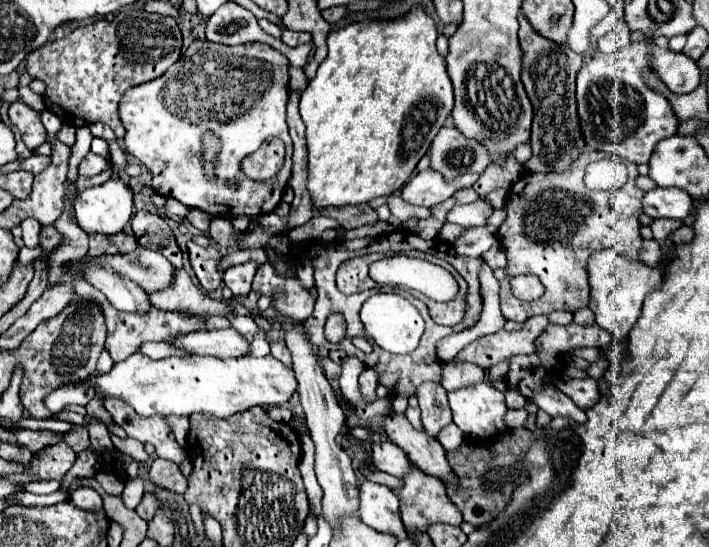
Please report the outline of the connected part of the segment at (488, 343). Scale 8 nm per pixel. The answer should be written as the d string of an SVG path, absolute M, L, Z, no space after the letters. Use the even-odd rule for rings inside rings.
M537 314L533 318L527 318L523 328L517 332L499 330L495 334L483 336L483 338L471 342L469 346L465 346L455 356L455 364L471 362L471 364L477 364L479 368L487 370L487 368L495 366L497 362L505 360L507 356L531 352L535 338L547 328L547 324L549 324L549 316Z

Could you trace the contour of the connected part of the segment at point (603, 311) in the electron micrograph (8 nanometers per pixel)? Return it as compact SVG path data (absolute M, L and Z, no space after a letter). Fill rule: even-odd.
M607 248L599 250L589 258L589 284L591 284L591 302L589 308L595 314L595 322L605 328L613 342L625 342L629 330L641 314L643 300L663 282L663 272L645 266L643 262L633 262L623 258L617 250Z

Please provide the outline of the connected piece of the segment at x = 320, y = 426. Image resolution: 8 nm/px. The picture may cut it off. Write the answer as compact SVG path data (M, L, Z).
M287 330L285 336L287 348L291 350L293 356L293 370L299 382L299 398L301 398L301 406L305 412L305 420L311 432L311 440L315 442L315 474L317 474L317 482L323 488L323 498L321 498L321 516L323 520L335 530L341 528L341 520L345 516L353 516L359 520L357 514L357 506L359 506L359 498L357 498L357 474L353 468L353 460L351 456L335 442L335 436L341 432L343 424L345 424L345 414L337 404L335 392L331 388L331 384L327 382L325 374L323 374L323 366L317 360L317 352L313 350L311 342L307 340L307 336L299 330Z

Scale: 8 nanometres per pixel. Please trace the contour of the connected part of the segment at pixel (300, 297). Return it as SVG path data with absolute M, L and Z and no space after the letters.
M271 264L257 268L253 290L261 296L271 296L271 308L295 322L303 322L313 312L315 294L305 290L297 278L291 278L287 282L279 278Z

